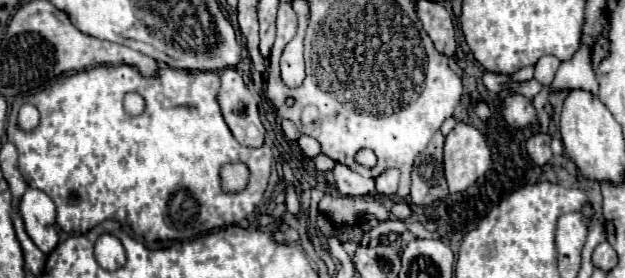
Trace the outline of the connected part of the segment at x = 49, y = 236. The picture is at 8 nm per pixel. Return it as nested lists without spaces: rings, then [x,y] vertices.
[[[28,187],[26,193],[20,197],[18,213],[22,215],[28,237],[42,253],[48,255],[60,243],[60,237],[56,231],[54,201],[44,191]]]

